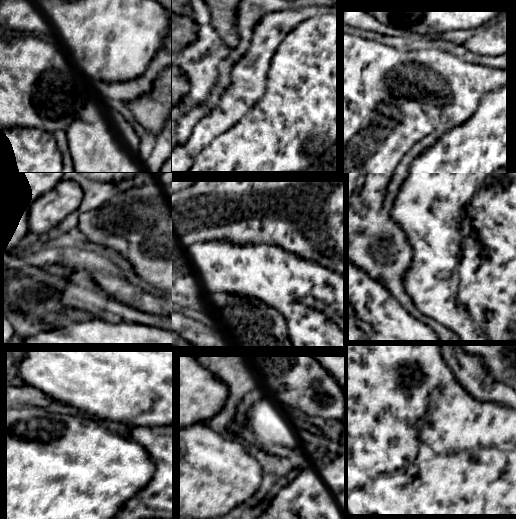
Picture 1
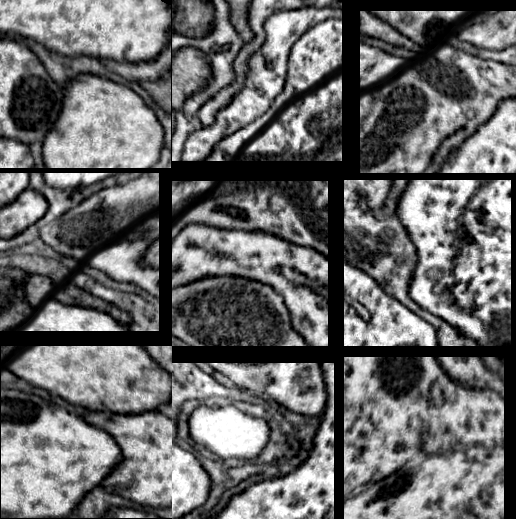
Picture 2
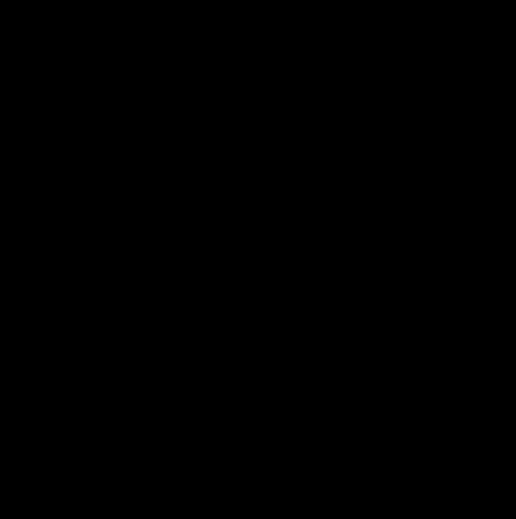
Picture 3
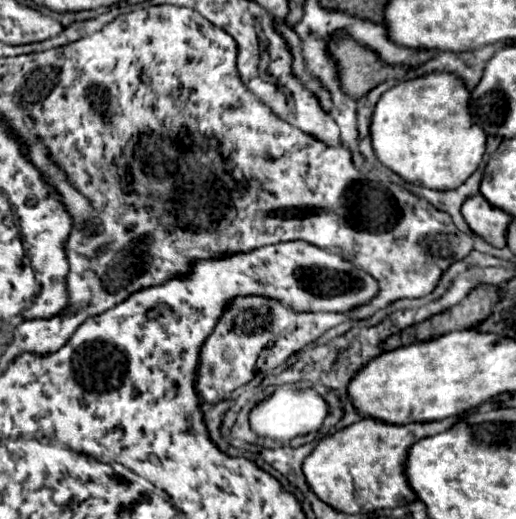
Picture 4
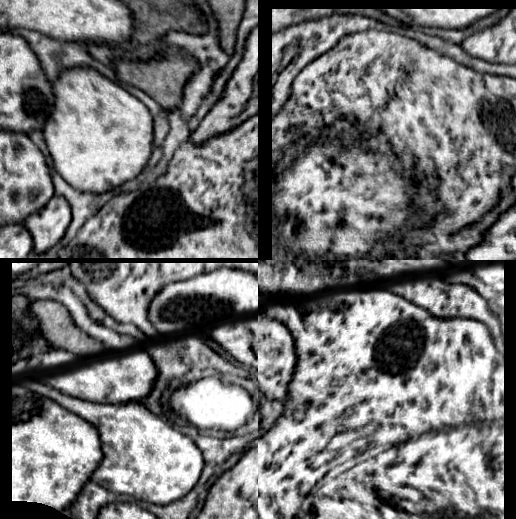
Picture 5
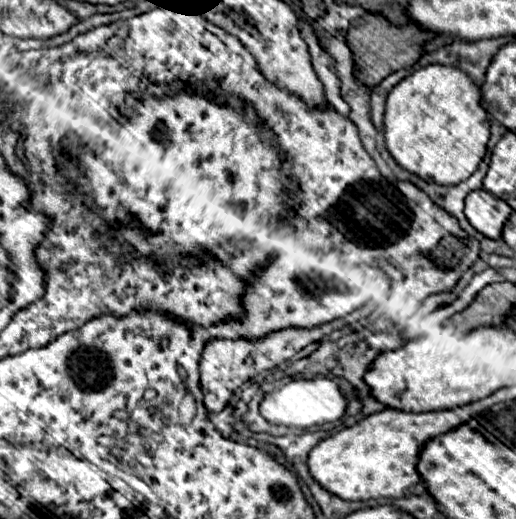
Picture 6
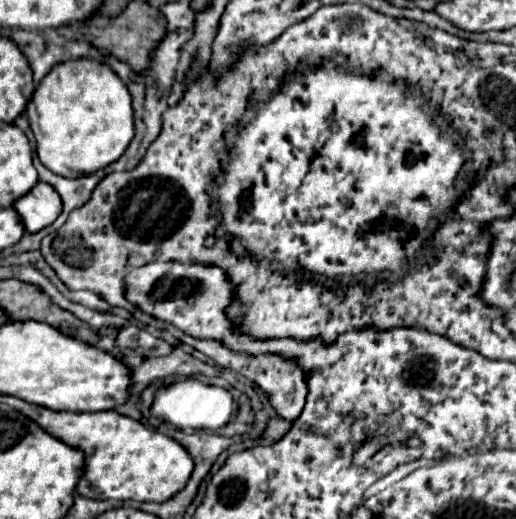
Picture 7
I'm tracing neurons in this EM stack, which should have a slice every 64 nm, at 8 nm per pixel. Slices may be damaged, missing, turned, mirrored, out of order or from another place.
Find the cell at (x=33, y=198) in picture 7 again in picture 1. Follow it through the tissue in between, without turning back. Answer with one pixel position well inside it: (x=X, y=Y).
(x=47, y=212)

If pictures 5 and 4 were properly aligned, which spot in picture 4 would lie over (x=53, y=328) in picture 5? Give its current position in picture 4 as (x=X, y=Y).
(x=486, y=309)

